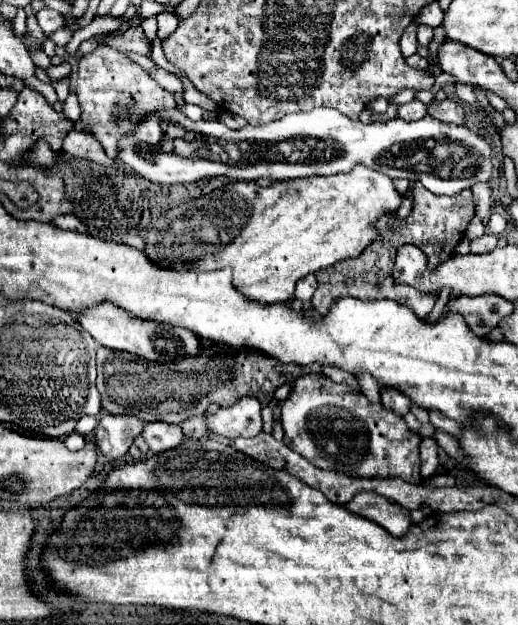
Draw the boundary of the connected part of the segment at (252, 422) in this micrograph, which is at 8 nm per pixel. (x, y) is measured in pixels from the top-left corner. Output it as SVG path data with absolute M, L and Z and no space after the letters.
M244 397L232 407L220 407L218 413L204 413L210 433L236 439L236 437L256 437L262 431L260 403L256 397Z

